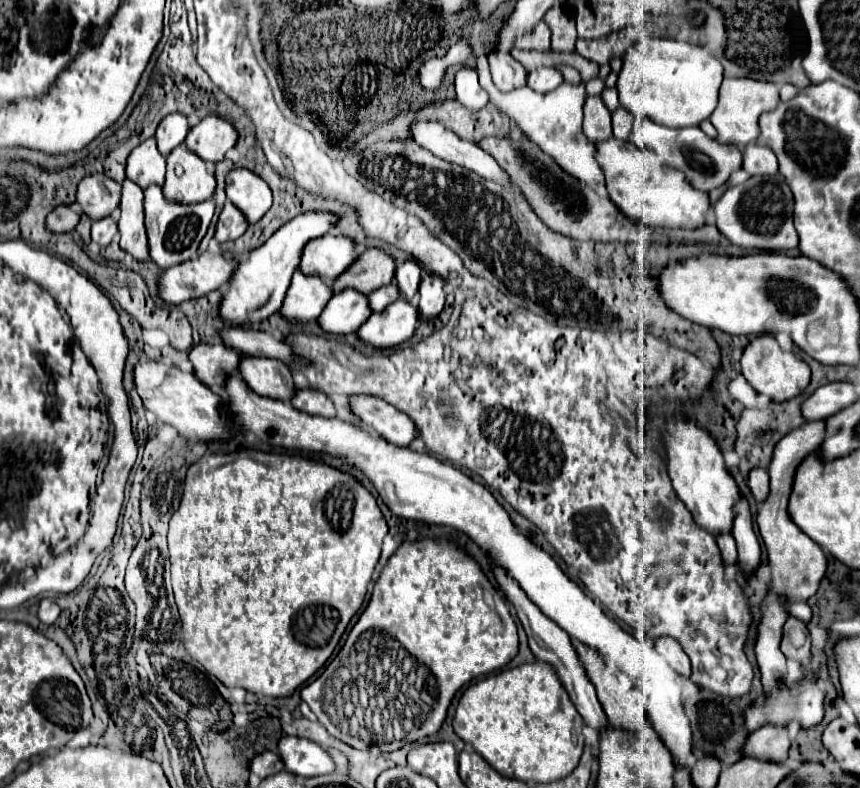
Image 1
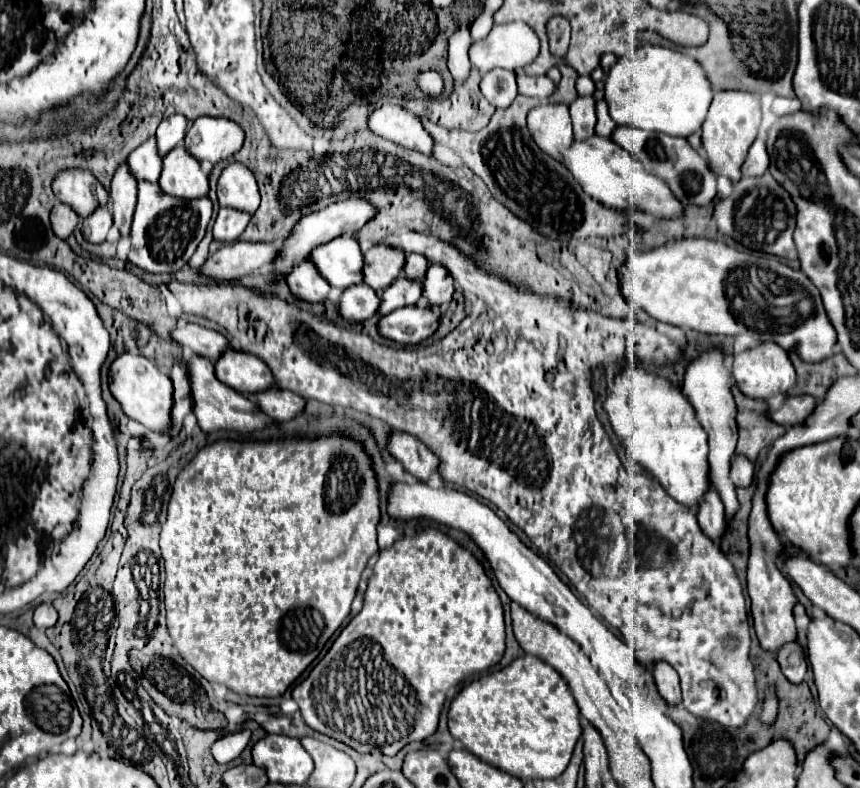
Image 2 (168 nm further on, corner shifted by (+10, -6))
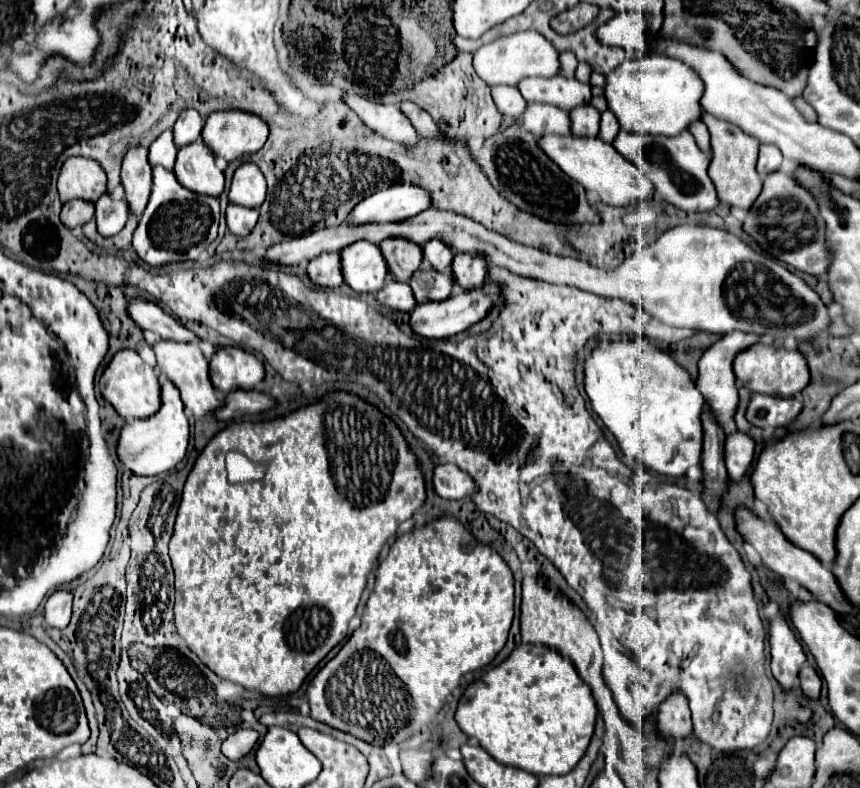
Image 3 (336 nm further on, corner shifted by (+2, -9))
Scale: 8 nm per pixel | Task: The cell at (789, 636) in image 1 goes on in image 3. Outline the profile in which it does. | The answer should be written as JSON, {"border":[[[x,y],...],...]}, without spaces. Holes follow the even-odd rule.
{"border":[[[803,667],[803,669],[801,669],[801,675],[799,675],[799,681],[801,681],[803,693],[805,693],[809,699],[819,699],[819,695],[821,695],[821,679],[819,679],[819,675],[815,673],[813,667]]]}

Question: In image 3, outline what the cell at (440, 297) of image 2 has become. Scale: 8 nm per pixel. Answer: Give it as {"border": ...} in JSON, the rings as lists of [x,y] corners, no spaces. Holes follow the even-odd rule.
{"border":[[[457,253],[453,259],[453,275],[463,289],[477,289],[485,283],[489,261],[477,253]]]}

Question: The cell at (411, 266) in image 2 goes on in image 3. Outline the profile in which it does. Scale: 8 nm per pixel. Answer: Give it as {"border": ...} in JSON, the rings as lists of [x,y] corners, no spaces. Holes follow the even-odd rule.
{"border":[[[431,239],[429,243],[423,245],[423,253],[425,253],[425,259],[433,265],[433,269],[441,271],[441,273],[447,273],[451,269],[451,261],[453,261],[453,249],[441,241],[441,239]]]}

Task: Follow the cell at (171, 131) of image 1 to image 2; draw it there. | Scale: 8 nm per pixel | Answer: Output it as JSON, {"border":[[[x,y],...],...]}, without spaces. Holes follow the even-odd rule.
{"border":[[[181,114],[169,116],[159,124],[159,128],[157,128],[157,150],[159,150],[161,158],[183,140],[185,124],[187,124],[187,120]]]}

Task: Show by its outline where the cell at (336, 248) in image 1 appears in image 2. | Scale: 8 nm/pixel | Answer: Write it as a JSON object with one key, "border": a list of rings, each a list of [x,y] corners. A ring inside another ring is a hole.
{"border":[[[339,236],[317,246],[311,252],[311,262],[333,288],[345,290],[363,282],[363,256],[355,238]]]}

